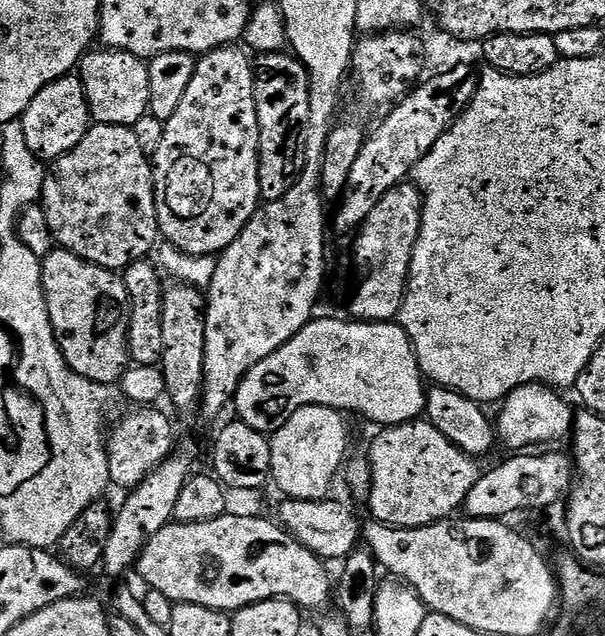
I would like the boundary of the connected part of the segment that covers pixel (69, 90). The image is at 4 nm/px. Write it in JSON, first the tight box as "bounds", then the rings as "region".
{"bounds":[22,76,90,163],"region":[[[79,76],[60,77],[42,87],[42,91],[34,95],[30,107],[24,113],[22,124],[26,143],[30,143],[30,151],[34,151],[34,155],[45,163],[54,163],[78,147],[90,128],[88,100]]]}

